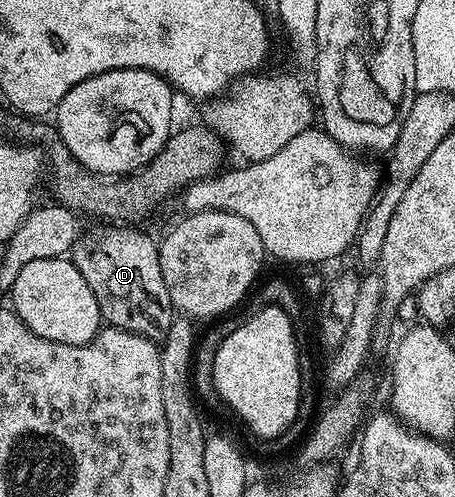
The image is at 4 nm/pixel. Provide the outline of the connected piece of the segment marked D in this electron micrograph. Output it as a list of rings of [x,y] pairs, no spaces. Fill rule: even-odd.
[[[132,225],[101,227],[100,235],[85,234],[77,239],[70,252],[72,263],[86,277],[86,285],[98,301],[101,320],[109,327],[163,341],[174,320],[174,308],[166,281],[162,281],[157,240]]]

